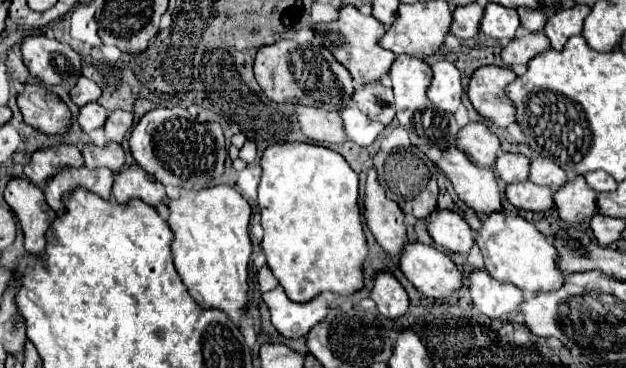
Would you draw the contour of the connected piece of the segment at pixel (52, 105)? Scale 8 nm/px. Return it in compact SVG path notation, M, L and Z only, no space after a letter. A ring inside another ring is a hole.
M25 85L25 91L17 97L17 105L25 123L43 135L65 135L71 127L69 107L41 85Z

